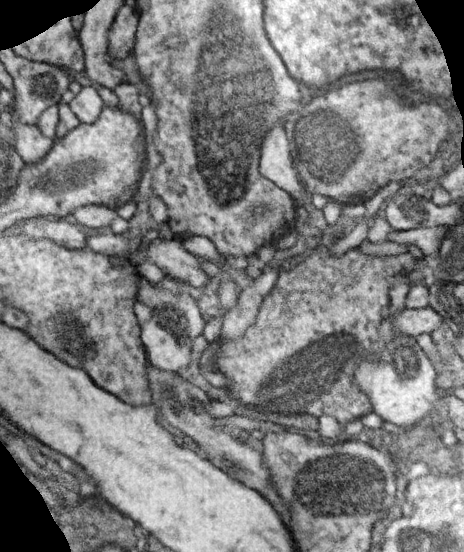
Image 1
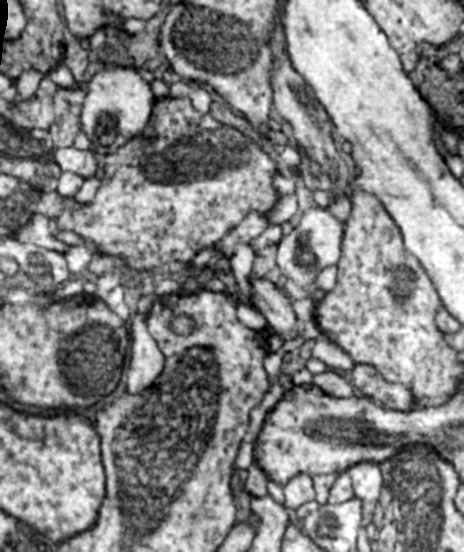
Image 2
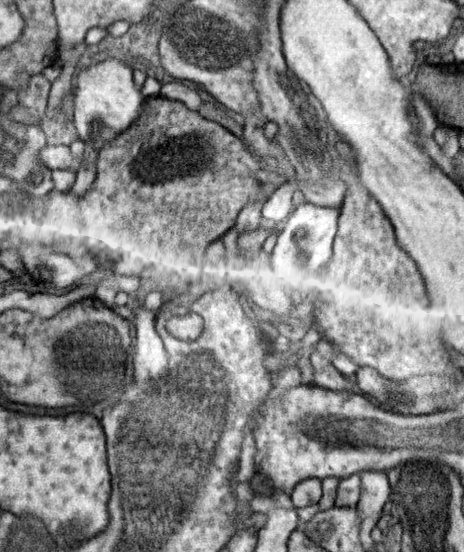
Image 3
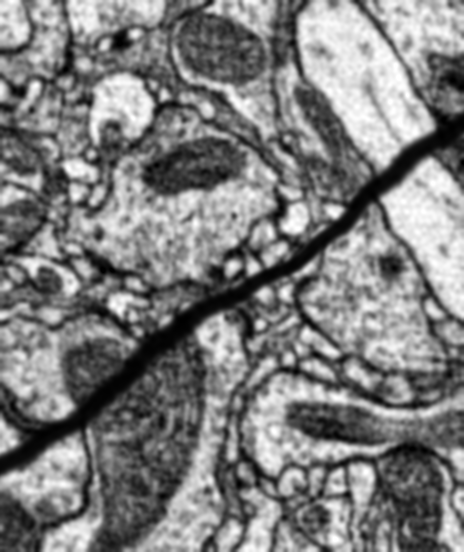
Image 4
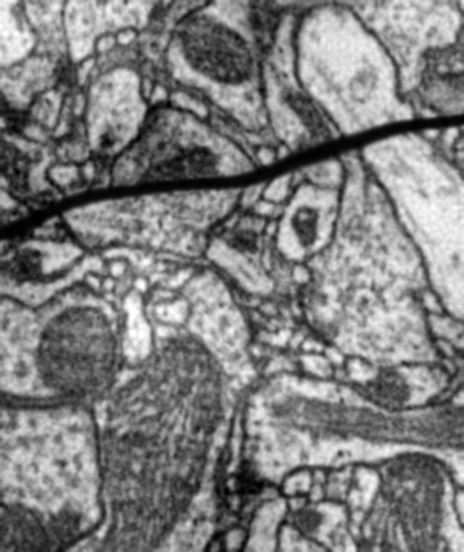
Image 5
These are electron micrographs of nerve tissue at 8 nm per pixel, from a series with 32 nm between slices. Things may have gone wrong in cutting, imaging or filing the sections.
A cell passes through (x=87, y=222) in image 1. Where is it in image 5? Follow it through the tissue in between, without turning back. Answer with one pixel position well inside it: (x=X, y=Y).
(x=316, y=365)

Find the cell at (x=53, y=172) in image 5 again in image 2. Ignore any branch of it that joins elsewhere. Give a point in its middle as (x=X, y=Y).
(x=84, y=164)

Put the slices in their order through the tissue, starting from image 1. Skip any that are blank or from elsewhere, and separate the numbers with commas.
1, 2, 4, 3, 5

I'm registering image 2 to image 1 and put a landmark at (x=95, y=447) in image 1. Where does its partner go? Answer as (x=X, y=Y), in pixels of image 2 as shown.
(x=425, y=173)

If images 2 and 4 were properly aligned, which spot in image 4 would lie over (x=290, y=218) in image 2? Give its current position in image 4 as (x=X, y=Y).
(x=302, y=232)

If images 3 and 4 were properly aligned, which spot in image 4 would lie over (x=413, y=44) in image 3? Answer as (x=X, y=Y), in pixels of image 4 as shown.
(x=432, y=59)

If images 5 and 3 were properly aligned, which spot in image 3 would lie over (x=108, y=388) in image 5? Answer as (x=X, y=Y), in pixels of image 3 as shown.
(x=118, y=398)

